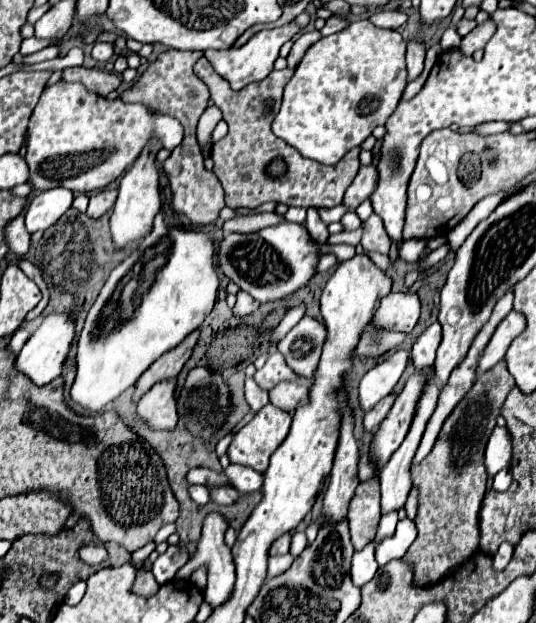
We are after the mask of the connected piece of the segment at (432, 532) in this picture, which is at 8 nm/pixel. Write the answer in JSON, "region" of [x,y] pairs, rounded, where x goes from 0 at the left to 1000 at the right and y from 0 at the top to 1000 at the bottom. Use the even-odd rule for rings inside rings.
{"region":[[[940,579],[896,599],[881,628],[854,647],[828,679],[810,721],[787,743],[769,750],[769,778],[780,785],[780,823],[772,833],[780,862],[746,900],[761,904],[769,917],[776,917],[776,939],[791,939],[784,917],[813,917],[813,933],[825,933],[892,884],[892,823],[910,775],[903,721],[918,689],[925,685],[933,653],[955,621],[959,608]]]}

